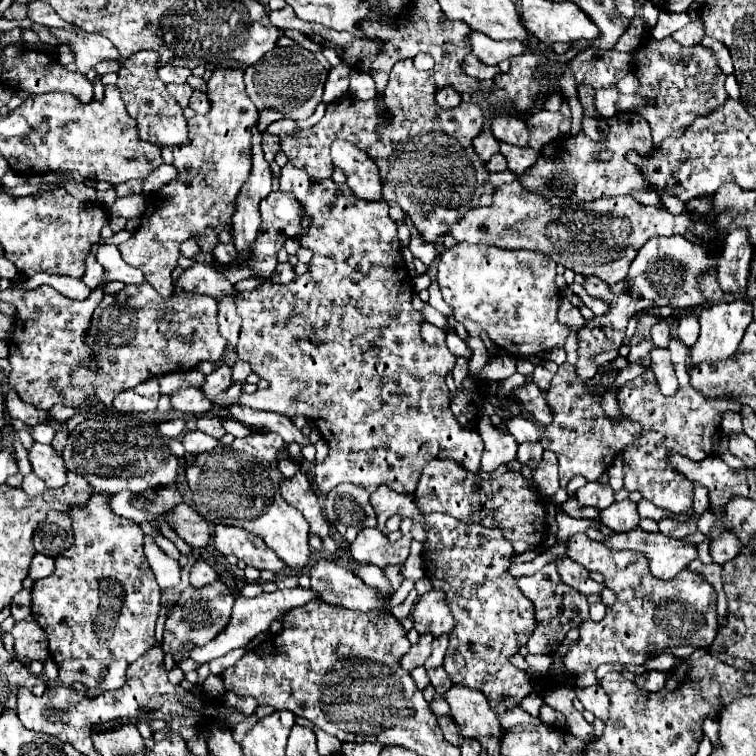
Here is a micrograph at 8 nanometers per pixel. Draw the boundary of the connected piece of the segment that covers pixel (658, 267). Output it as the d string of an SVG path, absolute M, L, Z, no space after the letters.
M672 236L672 238L650 238L648 244L642 246L642 250L638 252L638 256L634 258L632 266L630 266L630 274L626 278L626 290L622 294L614 294L610 290L610 286L606 282L602 282L596 276L590 276L584 280L584 290L592 296L598 298L602 302L608 304L608 312L602 316L594 316L590 320L586 320L586 324L578 330L578 362L576 362L576 372L580 374L580 378L588 380L596 374L598 366L592 362L592 358L600 352L606 350L618 350L622 346L624 340L624 332L626 332L626 324L630 320L630 316L636 316L636 312L650 308L650 306L670 306L674 310L682 310L682 308L692 308L692 306L702 306L706 302L706 298L702 298L702 290L700 290L700 276L708 270L714 268L718 262L718 254L710 254L708 250L704 250L702 246L686 240L684 236Z

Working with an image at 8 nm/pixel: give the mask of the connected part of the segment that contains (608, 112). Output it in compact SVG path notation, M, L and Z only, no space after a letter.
M610 86L610 90L596 90L596 108L602 116L614 116L618 112L616 104L620 98L620 90L616 86Z

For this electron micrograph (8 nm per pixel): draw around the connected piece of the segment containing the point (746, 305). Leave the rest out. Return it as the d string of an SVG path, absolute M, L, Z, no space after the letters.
M740 300L710 304L700 312L698 320L700 320L702 328L700 328L698 342L690 348L692 364L698 364L698 362L724 362L726 358L730 358L738 350L742 334L744 334L746 326L752 322L752 304L750 302L740 302Z

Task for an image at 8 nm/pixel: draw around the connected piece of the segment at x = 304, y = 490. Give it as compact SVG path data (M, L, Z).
M298 472L294 478L284 480L284 484L280 486L280 492L290 506L302 512L302 516L310 524L310 536L320 536L320 538L328 536L328 522L322 514L318 496L312 490L304 472Z

